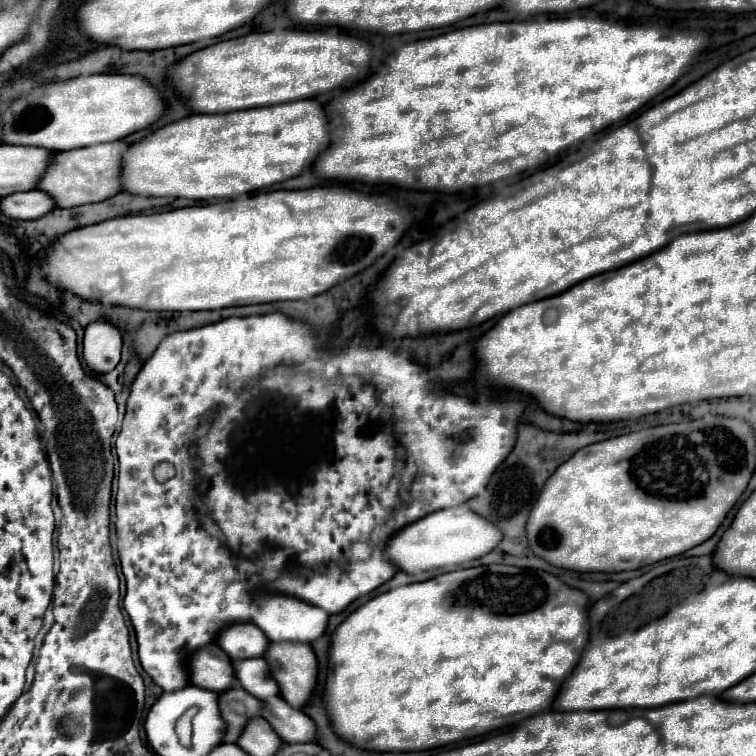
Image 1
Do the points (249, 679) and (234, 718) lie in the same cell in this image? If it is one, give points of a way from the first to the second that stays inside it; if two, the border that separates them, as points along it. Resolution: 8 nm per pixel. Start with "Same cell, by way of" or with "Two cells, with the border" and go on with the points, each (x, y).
Two cells, with the border (235, 684), (241, 685), (242, 689), (245, 689), (247, 692), (249, 692), (249, 694), (252, 694), (255, 698), (258, 698), (262, 701)

